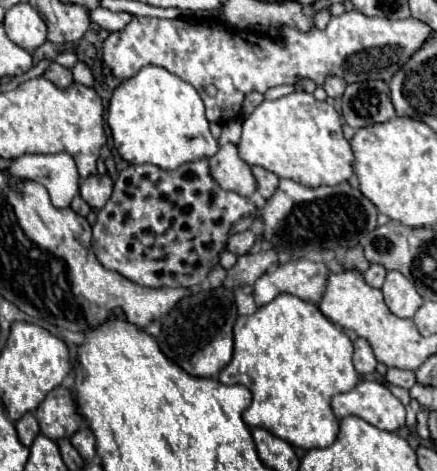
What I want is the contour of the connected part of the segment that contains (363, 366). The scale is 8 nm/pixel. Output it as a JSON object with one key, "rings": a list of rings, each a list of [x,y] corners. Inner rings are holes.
{"rings":[[[357,339],[355,341],[355,355],[353,355],[353,363],[355,363],[355,369],[357,373],[361,375],[367,375],[367,373],[373,373],[375,367],[377,367],[377,359],[369,347],[369,343],[365,339]]]}

